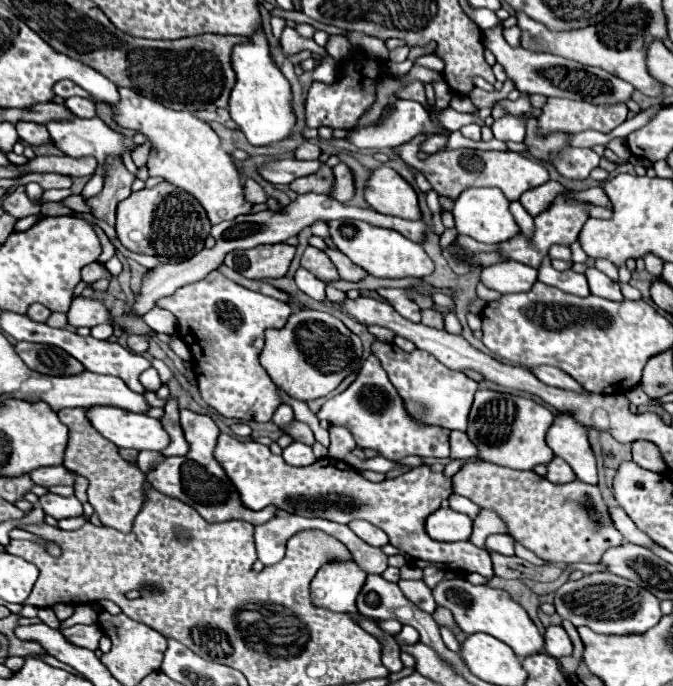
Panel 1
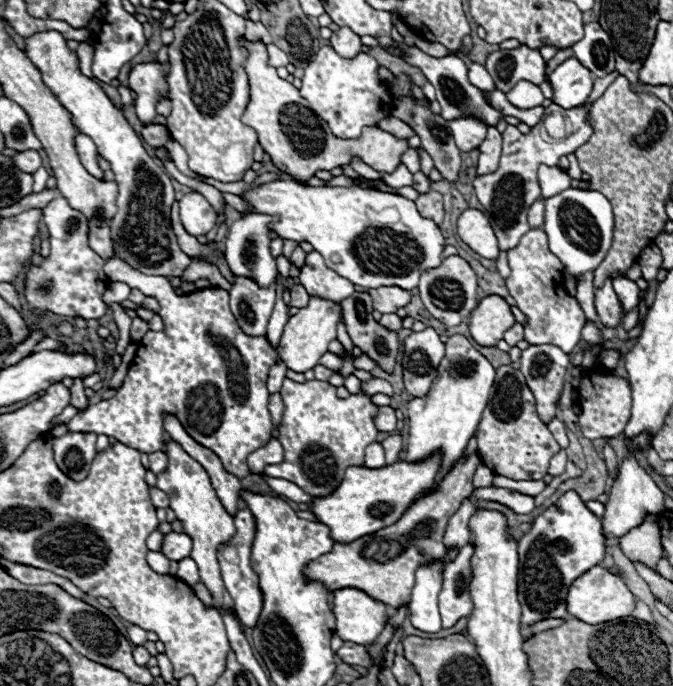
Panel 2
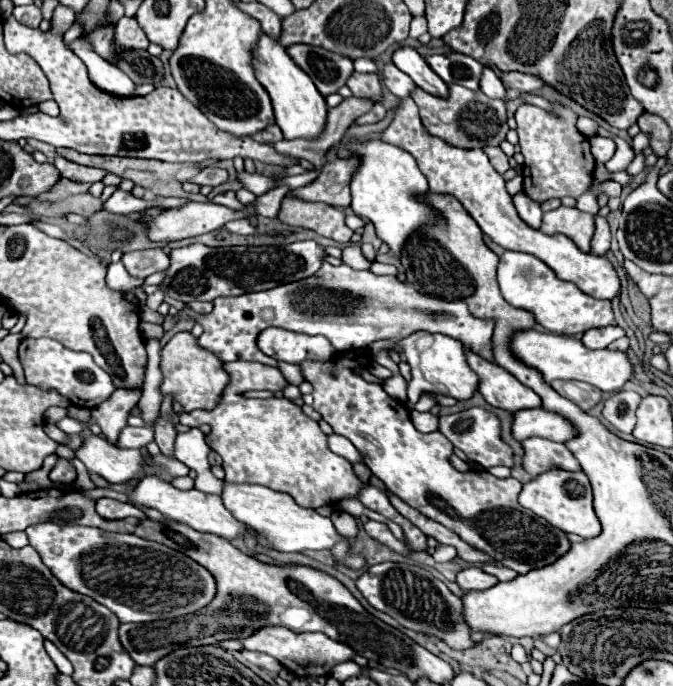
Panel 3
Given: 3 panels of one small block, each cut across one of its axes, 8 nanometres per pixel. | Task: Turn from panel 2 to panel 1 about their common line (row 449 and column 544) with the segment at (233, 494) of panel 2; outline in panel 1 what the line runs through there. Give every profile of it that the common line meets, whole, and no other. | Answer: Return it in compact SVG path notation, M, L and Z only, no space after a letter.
M548 180L536 188L530 188L526 190L522 196L520 196L520 202L522 206L528 210L528 214L536 216L540 214L552 200L556 194L564 192L564 186L560 182L554 182L554 180Z

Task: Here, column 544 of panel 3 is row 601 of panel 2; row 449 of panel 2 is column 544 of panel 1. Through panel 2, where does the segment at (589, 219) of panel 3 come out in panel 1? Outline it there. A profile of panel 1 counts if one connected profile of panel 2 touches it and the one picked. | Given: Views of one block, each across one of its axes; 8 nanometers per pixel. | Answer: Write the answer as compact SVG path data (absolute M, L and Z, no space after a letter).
M414 138L410 142L404 142L400 146L394 148L394 152L410 166L414 166L416 170L422 170L424 176L428 178L428 182L432 184L432 188L448 198L456 198L464 188L470 186L496 186L504 192L504 196L508 200L518 200L520 194L528 188L540 186L544 184L544 180L548 180L548 170L546 166L542 166L536 160L526 158L520 152L512 152L512 150L470 150L470 148L460 148L460 150L442 150L434 156L428 156L426 160L418 160L418 142L414 142Z

